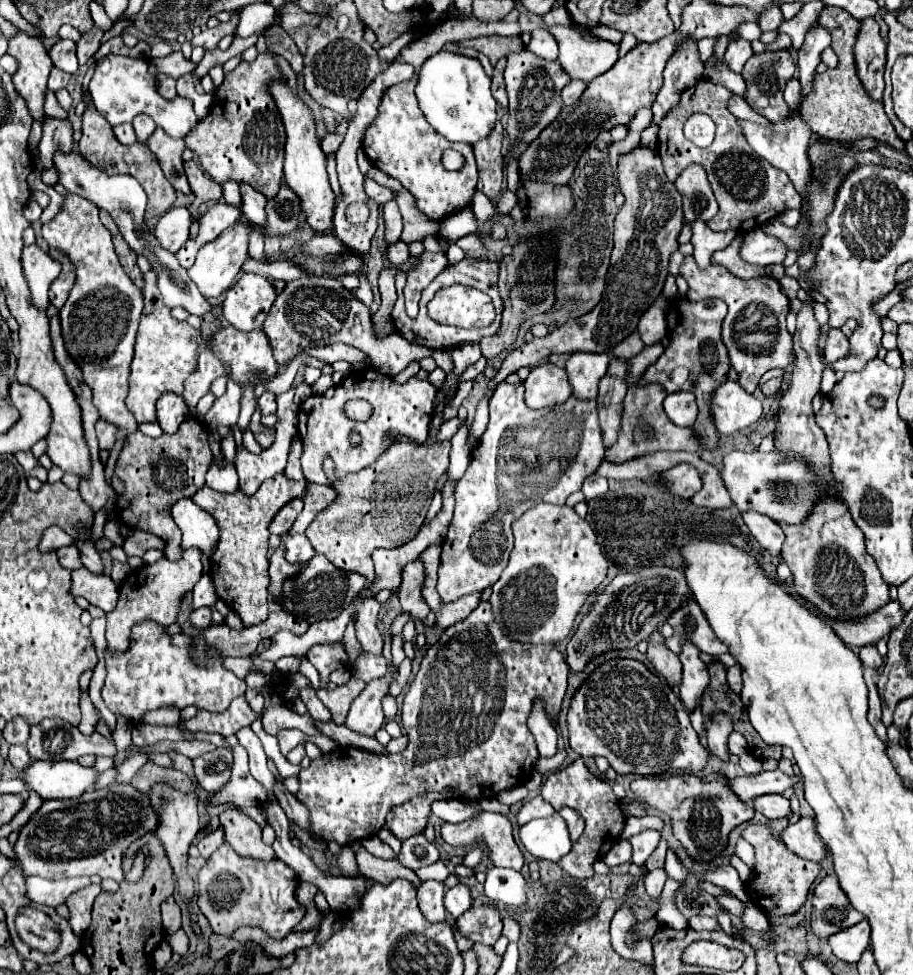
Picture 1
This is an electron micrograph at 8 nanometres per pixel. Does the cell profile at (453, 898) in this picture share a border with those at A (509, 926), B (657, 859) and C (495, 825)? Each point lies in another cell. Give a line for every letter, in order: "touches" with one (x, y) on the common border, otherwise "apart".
A: apart
B: apart
C: apart

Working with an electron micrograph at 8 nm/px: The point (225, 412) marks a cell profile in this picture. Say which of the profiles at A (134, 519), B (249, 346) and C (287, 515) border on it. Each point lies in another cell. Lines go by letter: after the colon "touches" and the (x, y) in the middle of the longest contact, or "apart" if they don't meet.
A: touches (206, 424)
B: touches (240, 396)
C: apart

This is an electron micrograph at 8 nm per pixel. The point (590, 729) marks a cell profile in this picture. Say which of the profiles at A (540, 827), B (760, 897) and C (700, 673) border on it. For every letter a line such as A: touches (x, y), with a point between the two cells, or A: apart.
A: apart
B: apart
C: touches (683, 704)

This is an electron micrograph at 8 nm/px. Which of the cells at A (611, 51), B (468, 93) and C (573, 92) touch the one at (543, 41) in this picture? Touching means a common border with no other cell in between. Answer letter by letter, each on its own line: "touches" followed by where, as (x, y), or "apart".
A: touches (556, 41)
B: apart
C: apart

